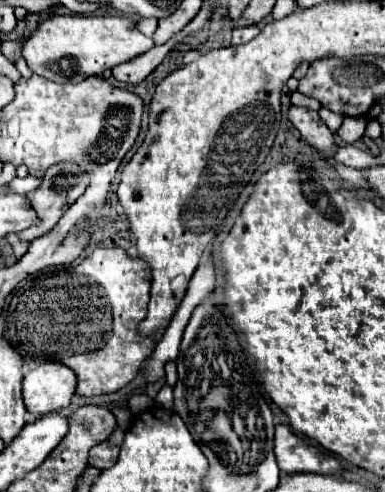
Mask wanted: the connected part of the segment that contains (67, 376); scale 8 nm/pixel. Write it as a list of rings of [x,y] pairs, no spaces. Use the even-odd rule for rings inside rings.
[[[43,362],[23,378],[23,400],[37,418],[69,406],[75,394],[75,372],[61,362]]]

